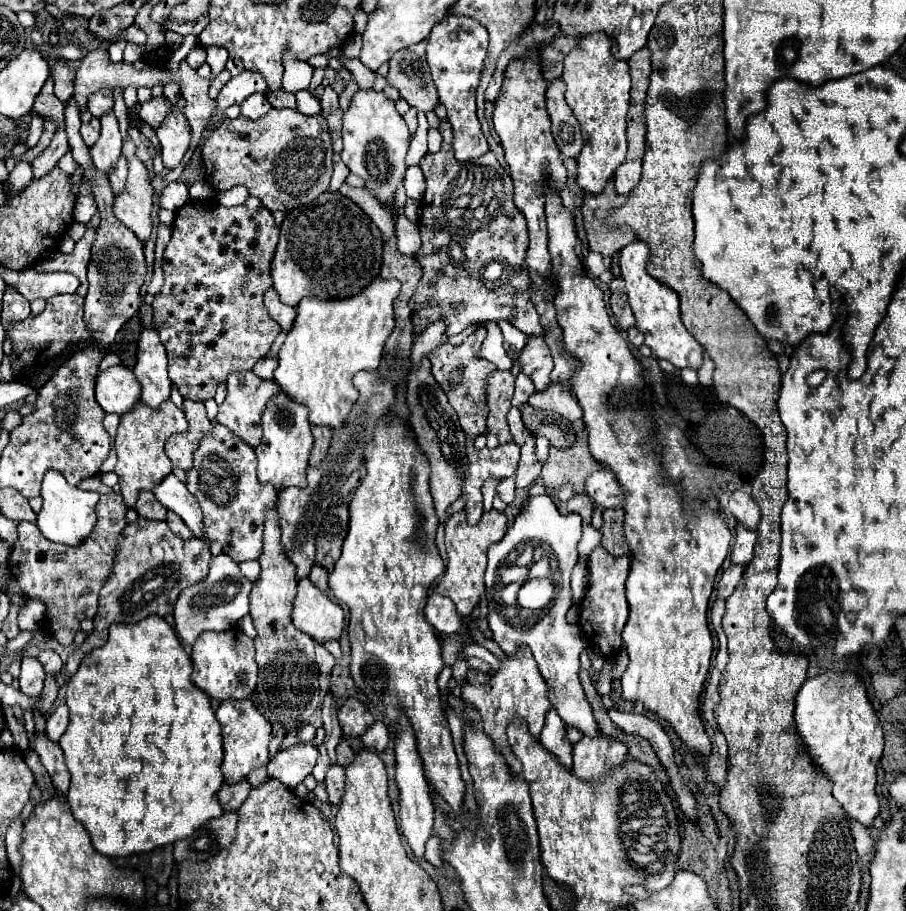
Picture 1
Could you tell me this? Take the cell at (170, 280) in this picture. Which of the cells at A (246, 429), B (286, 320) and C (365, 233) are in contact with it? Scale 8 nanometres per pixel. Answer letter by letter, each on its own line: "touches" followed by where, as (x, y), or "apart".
A: touches (236, 371)
B: touches (267, 310)
C: touches (272, 257)

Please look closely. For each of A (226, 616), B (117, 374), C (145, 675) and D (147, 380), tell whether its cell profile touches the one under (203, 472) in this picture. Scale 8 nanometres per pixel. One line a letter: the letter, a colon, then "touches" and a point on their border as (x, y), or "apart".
A: touches (230, 556)
B: apart
C: apart
D: apart

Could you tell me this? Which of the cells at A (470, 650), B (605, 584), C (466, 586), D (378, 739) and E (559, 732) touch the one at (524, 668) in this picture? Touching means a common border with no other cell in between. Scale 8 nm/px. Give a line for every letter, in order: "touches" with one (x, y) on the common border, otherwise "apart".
A: touches (498, 666)
B: apart
C: apart
D: apart
E: touches (543, 723)

